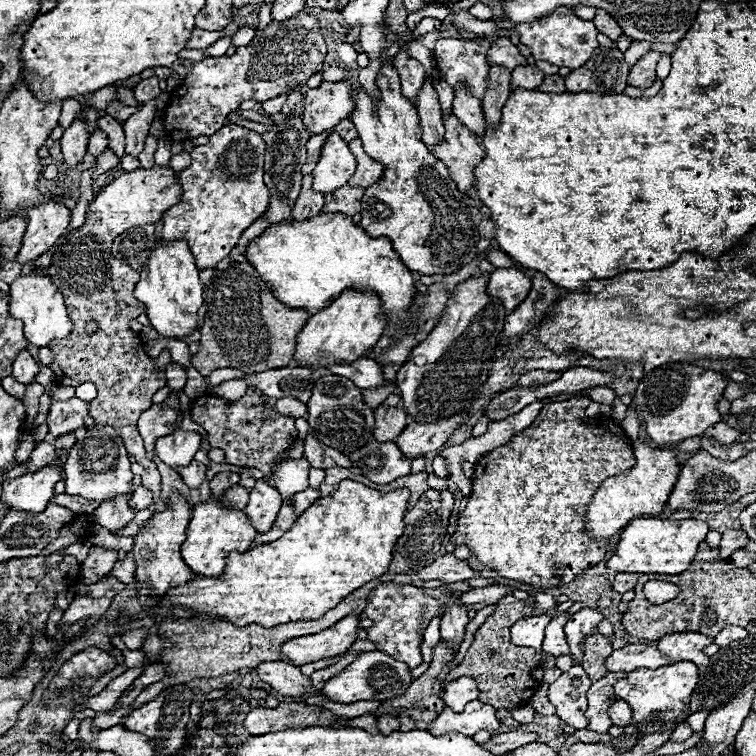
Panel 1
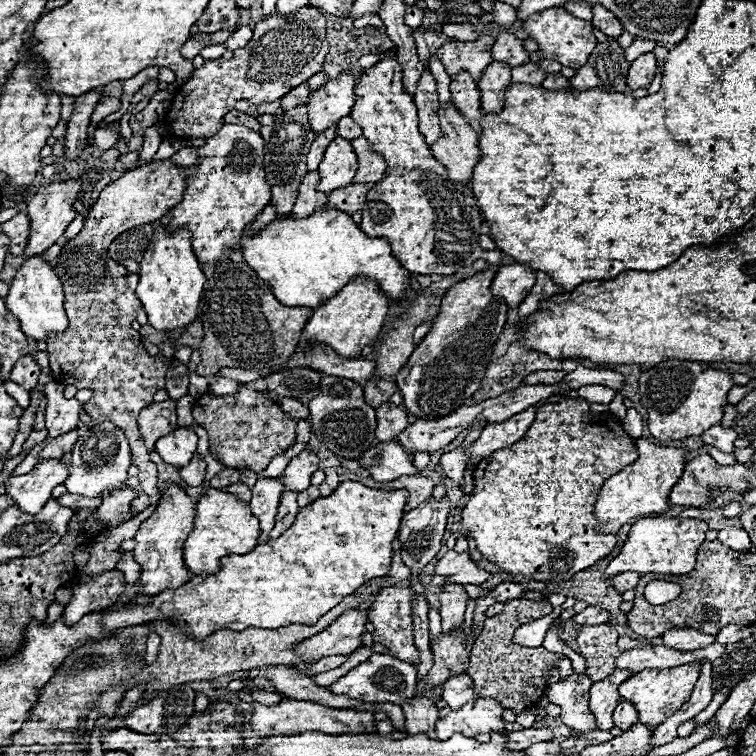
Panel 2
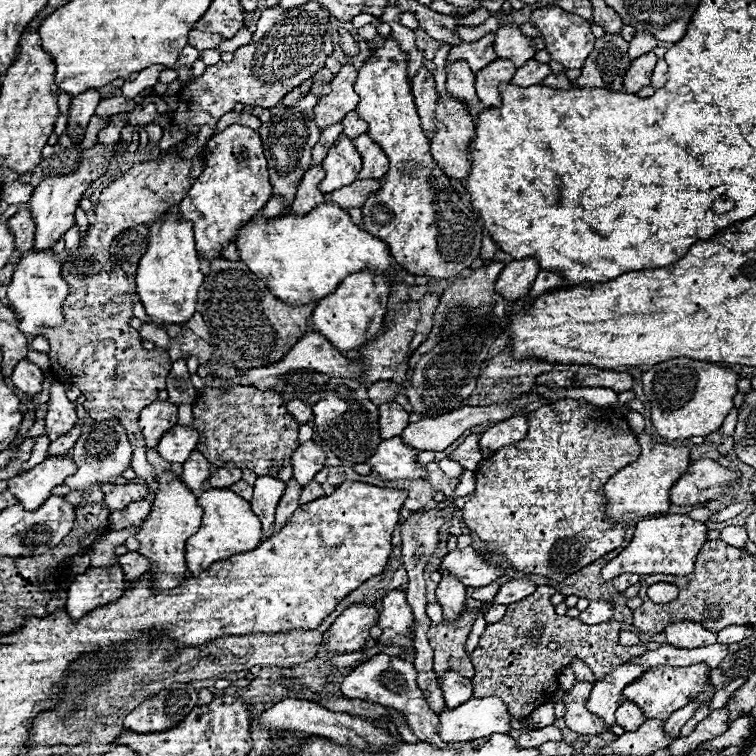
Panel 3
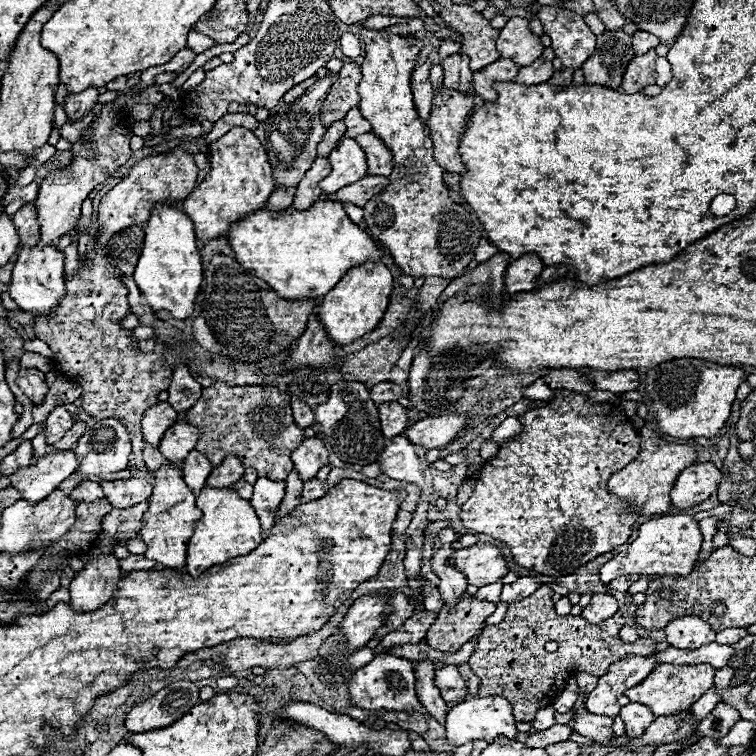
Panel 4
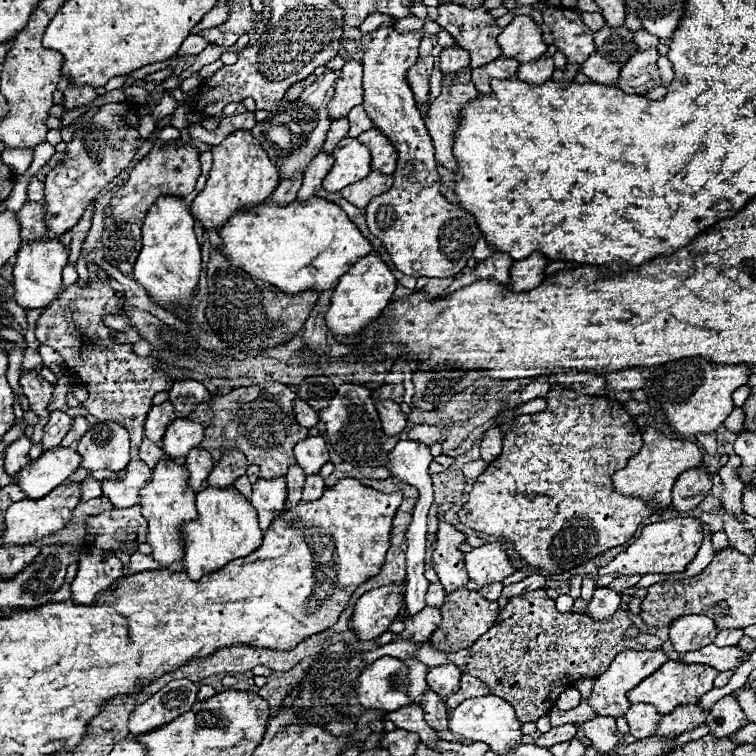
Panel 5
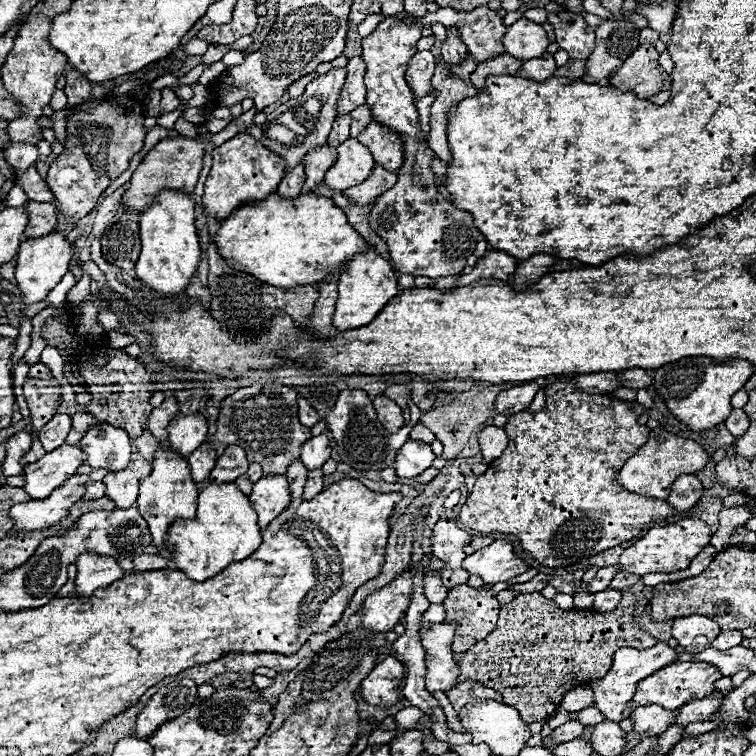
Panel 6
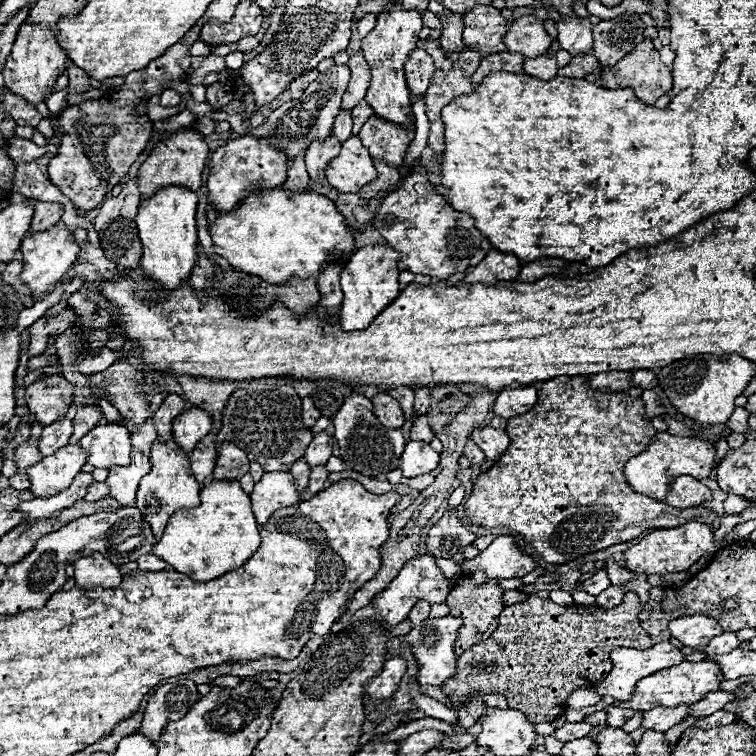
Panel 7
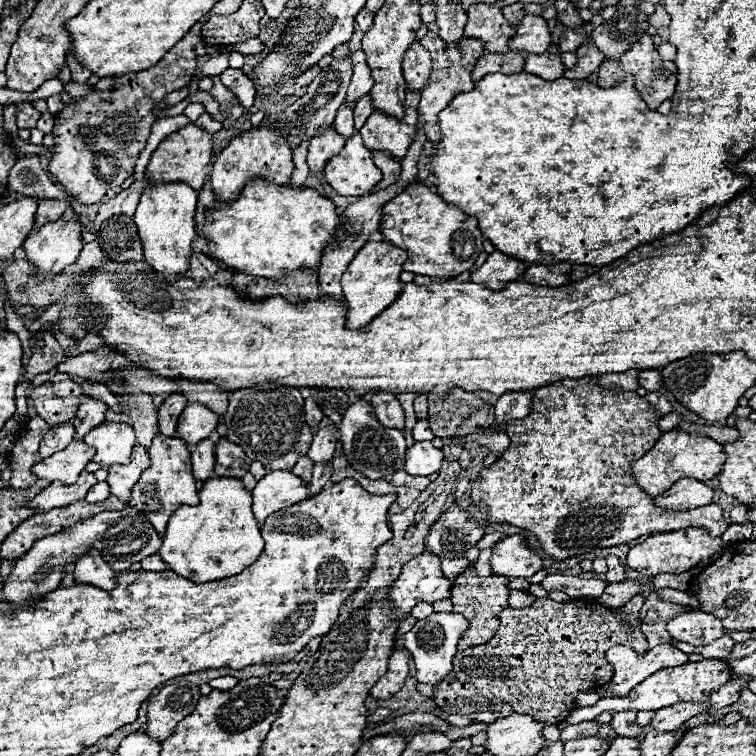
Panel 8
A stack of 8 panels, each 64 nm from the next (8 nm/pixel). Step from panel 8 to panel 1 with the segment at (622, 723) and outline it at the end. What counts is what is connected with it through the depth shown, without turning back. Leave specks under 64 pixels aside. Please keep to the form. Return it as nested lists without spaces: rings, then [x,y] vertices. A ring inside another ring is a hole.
[[[610,672],[608,676],[596,680],[590,690],[588,690],[588,710],[586,716],[590,718],[590,730],[594,732],[606,732],[612,726],[612,720],[608,718],[606,710],[618,700],[618,696],[614,694],[614,684],[618,680],[626,678],[626,672]]]

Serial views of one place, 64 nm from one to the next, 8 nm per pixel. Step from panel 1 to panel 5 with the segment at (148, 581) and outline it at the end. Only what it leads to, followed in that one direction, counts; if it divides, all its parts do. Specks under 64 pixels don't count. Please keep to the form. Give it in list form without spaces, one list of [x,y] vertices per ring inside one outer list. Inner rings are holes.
[[[172,458],[158,460],[154,466],[152,480],[140,490],[140,506],[142,516],[148,520],[148,544],[152,546],[152,558],[162,564],[172,564],[182,560],[182,538],[180,538],[180,526],[188,520],[196,520],[196,492],[188,484],[188,470],[184,464],[178,464]]]

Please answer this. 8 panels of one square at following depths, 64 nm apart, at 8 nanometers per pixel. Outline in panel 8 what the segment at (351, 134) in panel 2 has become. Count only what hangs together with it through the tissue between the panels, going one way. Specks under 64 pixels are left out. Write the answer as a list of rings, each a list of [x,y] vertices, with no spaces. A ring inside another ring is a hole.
[[[366,94],[364,98],[360,98],[358,102],[356,102],[356,106],[354,106],[354,122],[356,122],[356,130],[360,130],[364,124],[366,124],[366,120],[368,120],[368,116],[374,112],[374,106],[372,106],[372,98]]]

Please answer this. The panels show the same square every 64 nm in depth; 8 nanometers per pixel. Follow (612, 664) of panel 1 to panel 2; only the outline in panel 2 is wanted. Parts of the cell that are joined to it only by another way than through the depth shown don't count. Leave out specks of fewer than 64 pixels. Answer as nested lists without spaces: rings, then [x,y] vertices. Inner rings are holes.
[[[664,644],[660,646],[652,646],[652,648],[634,648],[634,650],[626,650],[624,654],[618,656],[616,660],[616,668],[622,666],[626,670],[646,670],[646,668],[674,668],[674,666],[682,666],[682,664],[694,664],[694,662],[714,662],[716,658],[720,658],[724,654],[724,646],[722,644],[710,644],[702,650],[692,650],[692,652],[678,652],[672,650]]]

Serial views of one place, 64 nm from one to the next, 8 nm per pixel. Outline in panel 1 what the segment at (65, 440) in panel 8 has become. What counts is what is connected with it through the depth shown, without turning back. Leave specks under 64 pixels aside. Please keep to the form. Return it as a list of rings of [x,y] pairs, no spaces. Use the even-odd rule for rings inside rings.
[[[52,398],[52,406],[46,416],[46,424],[50,428],[50,436],[58,438],[58,434],[70,434],[84,426],[84,416],[88,416],[88,402],[70,398],[66,402]]]

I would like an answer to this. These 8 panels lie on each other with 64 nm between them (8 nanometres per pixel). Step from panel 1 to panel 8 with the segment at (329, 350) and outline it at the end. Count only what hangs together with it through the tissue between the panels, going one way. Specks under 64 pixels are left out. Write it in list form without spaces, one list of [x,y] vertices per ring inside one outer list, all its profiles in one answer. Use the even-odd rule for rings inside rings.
[[[368,242],[364,248],[358,250],[356,258],[348,266],[346,274],[342,276],[342,288],[344,288],[344,300],[348,304],[348,328],[362,328],[366,326],[374,316],[378,316],[382,310],[386,310],[396,296],[402,290],[400,274],[402,264],[406,262],[406,252],[394,248],[390,242]]]

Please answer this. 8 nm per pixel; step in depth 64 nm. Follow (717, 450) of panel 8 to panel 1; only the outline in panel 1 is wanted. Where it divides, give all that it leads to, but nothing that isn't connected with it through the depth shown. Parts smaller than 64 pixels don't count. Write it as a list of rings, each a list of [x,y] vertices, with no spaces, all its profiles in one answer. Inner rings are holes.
[[[638,440],[634,442],[634,454],[638,458],[636,466],[630,468],[626,474],[606,478],[588,504],[586,528],[588,534],[592,534],[594,538],[610,538],[620,532],[630,520],[640,516],[654,516],[666,508],[668,496],[672,494],[682,464],[672,450],[650,448]]]

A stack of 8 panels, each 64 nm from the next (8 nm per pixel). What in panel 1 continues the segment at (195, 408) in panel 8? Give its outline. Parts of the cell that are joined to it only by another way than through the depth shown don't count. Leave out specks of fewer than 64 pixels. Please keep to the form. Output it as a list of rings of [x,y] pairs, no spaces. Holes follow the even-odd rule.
[[[176,430],[170,436],[162,436],[156,440],[156,452],[162,462],[168,466],[188,466],[194,458],[194,454],[200,448],[200,434],[198,432],[186,432]]]

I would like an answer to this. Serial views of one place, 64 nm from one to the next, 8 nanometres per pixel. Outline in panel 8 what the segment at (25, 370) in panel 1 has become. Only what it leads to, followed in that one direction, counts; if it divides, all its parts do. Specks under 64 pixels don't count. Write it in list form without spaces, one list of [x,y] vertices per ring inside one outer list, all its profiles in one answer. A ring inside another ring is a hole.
[[[56,374],[42,386],[34,388],[30,400],[40,418],[44,418],[50,426],[58,426],[76,418],[80,396],[80,384],[74,384],[68,374]]]

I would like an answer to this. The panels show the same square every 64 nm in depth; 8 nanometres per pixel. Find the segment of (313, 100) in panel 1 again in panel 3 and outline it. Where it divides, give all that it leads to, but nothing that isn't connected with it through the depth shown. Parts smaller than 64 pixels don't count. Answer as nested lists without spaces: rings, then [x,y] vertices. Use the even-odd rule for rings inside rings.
[[[342,64],[340,72],[334,76],[330,88],[332,92],[320,98],[320,102],[314,106],[314,116],[318,126],[324,130],[336,122],[340,122],[350,110],[358,104],[358,94],[354,92],[356,82],[356,68],[352,64]]]

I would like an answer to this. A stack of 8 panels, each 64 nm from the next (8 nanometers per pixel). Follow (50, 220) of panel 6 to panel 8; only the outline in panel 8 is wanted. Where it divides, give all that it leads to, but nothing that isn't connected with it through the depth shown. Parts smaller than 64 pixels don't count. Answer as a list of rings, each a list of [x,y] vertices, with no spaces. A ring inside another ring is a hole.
[[[42,200],[36,212],[36,228],[58,220],[68,206],[70,206],[70,200]]]

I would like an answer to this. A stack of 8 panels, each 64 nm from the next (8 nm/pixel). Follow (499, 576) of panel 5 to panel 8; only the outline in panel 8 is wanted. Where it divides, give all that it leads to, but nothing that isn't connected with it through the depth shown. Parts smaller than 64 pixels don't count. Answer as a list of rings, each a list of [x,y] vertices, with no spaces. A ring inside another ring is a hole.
[[[514,534],[494,546],[490,566],[492,566],[492,574],[498,576],[530,578],[538,570],[544,570],[544,560],[540,554],[528,548],[522,534]]]

